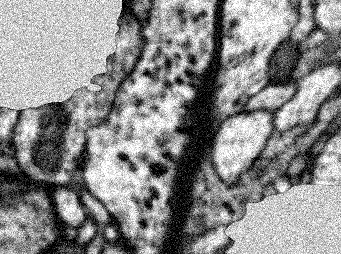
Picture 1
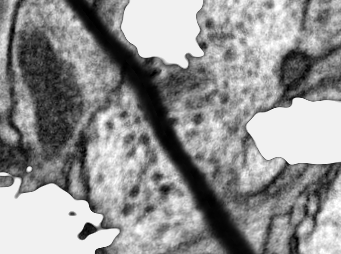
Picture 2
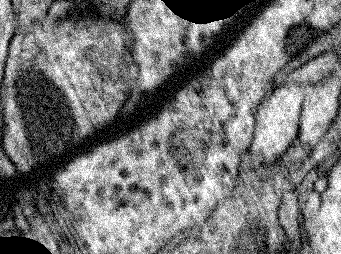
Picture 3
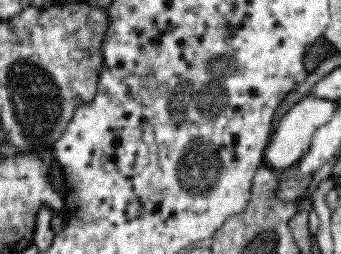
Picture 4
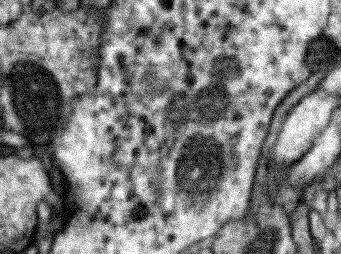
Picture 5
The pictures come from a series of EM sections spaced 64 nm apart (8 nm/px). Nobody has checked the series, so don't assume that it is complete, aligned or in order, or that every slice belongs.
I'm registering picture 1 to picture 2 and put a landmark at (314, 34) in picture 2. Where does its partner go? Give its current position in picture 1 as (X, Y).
(310, 21)

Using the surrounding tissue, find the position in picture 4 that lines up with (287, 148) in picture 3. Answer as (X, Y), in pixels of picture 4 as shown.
(298, 162)

